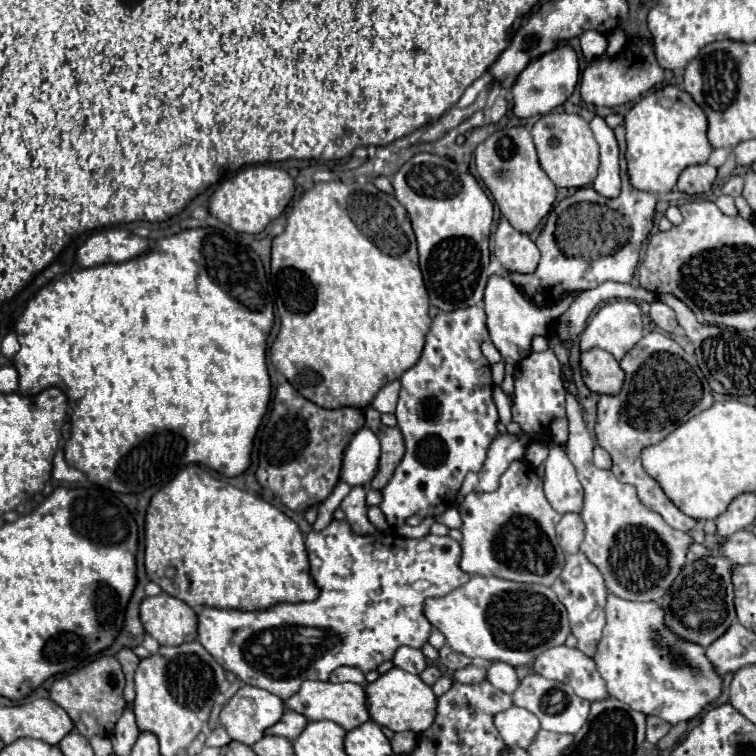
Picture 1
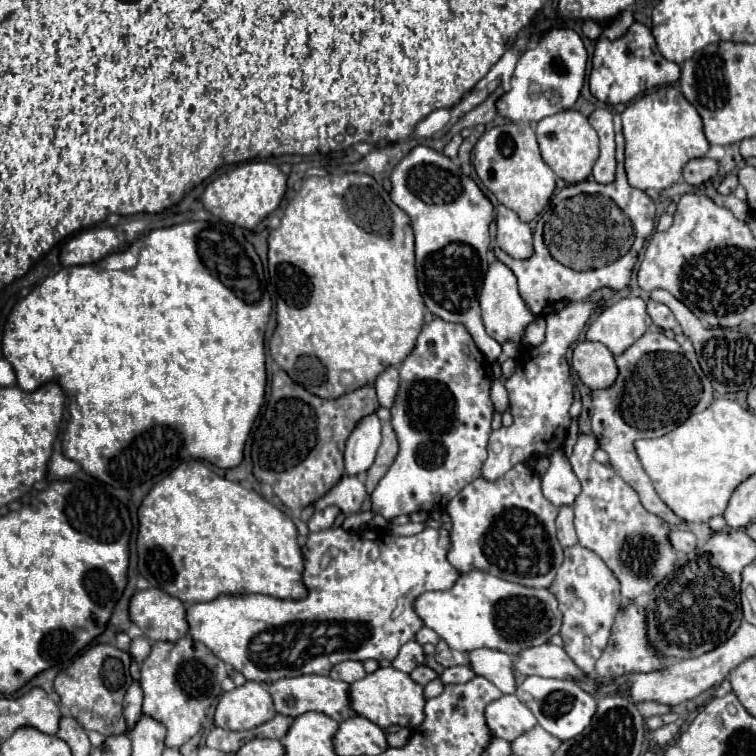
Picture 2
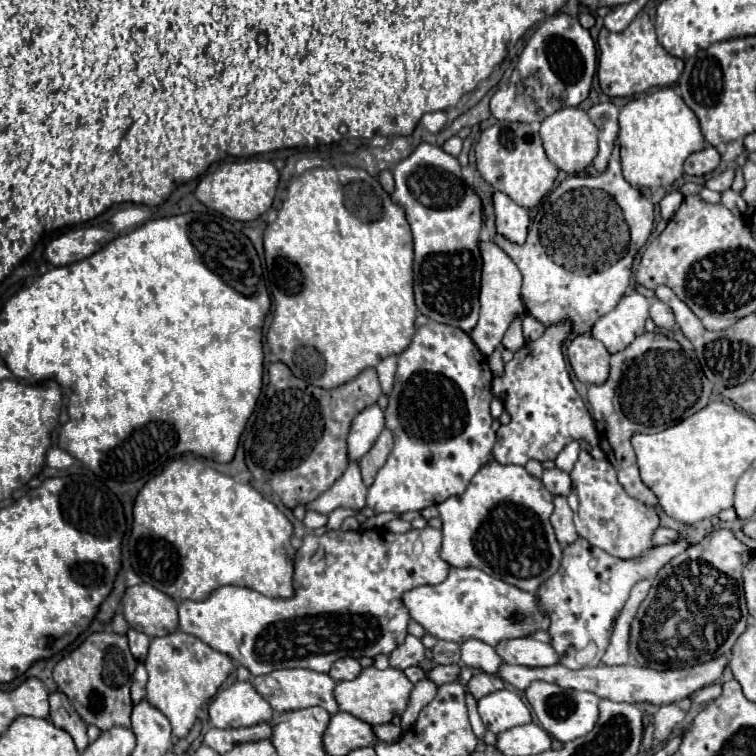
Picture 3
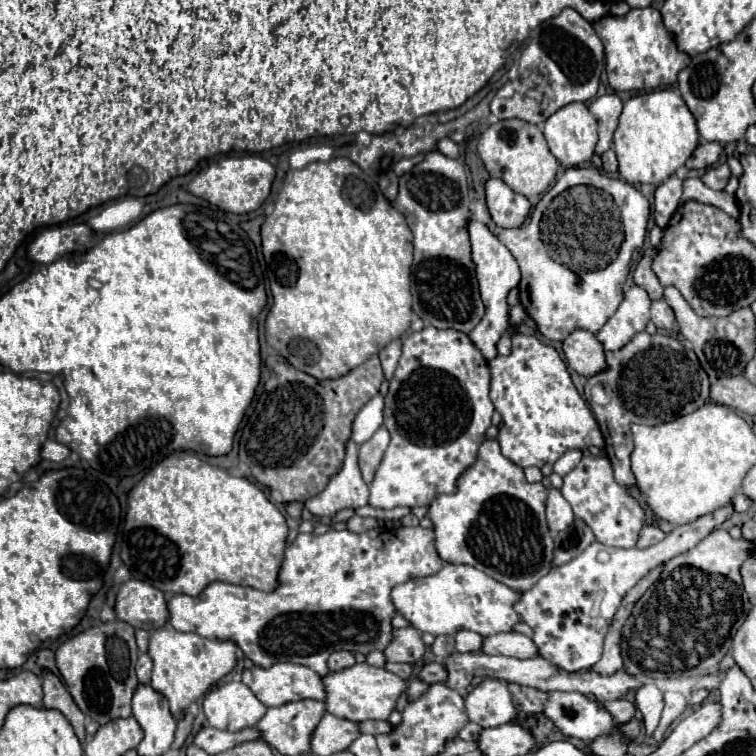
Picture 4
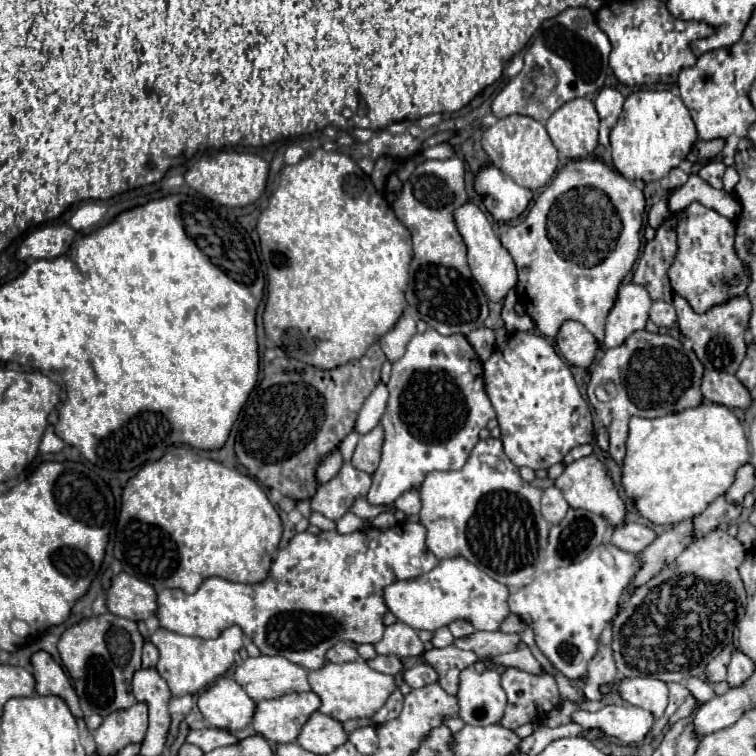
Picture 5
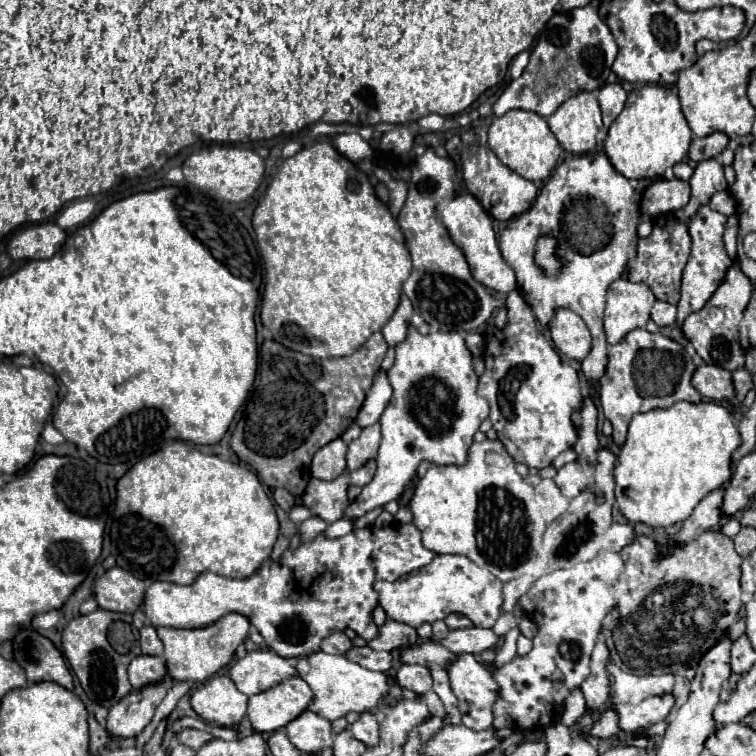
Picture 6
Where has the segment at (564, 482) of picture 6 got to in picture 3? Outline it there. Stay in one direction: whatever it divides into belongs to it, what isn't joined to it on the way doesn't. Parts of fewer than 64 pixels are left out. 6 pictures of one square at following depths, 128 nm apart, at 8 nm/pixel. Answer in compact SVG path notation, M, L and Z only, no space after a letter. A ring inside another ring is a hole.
M586 450L580 452L574 470L570 472L572 490L566 496L572 512L578 536L586 538L592 546L606 550L612 556L632 558L652 548L652 532L658 528L658 516L654 508L628 496L616 480L616 470L608 460L596 460Z

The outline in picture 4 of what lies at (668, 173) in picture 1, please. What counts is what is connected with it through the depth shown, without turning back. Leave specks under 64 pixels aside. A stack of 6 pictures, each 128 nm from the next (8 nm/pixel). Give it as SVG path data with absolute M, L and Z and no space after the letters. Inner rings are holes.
M654 90L632 96L624 102L618 128L614 132L614 152L618 156L618 172L630 184L662 184L668 180L694 152L700 136L696 120L682 96L674 90Z

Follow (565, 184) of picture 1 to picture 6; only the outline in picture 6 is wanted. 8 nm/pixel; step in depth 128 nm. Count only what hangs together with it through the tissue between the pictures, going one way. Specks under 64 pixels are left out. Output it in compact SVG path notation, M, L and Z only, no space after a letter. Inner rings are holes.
M592 92L570 96L554 114L546 118L556 142L568 154L586 154L594 150L598 130L602 128L600 108Z

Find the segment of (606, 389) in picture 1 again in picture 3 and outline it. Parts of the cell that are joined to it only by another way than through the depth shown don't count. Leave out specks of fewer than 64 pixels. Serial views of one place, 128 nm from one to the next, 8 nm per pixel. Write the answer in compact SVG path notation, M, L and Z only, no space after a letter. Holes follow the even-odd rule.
M580 334L570 342L568 360L580 382L604 384L608 378L610 354L604 344L590 334Z

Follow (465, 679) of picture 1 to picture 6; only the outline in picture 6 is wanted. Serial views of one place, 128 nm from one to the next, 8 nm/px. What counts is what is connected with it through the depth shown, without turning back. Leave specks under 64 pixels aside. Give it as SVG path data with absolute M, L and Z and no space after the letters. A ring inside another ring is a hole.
M402 664L398 670L398 684L404 690L414 692L416 696L424 696L432 690L432 678L426 666L420 664Z

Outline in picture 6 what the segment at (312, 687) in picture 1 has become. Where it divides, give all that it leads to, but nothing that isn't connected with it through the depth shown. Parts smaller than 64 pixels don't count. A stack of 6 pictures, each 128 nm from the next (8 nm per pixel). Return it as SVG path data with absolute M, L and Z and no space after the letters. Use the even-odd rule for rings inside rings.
M270 650L248 652L230 668L230 678L246 696L264 692L290 676L296 676L296 668L290 664L290 660L280 658Z

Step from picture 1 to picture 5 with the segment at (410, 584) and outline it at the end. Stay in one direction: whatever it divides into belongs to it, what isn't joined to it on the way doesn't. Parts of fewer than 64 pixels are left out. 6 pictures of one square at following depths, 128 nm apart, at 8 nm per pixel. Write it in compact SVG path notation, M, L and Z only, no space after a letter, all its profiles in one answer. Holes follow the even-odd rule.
M400 522L388 530L365 527L344 536L338 532L320 532L318 536L310 532L296 534L290 540L290 544L276 554L268 578L254 586L212 576L206 578L194 594L186 594L180 588L164 588L162 592L158 592L156 598L156 616L160 620L160 626L176 634L216 638L226 626L238 624L244 630L244 634L252 638L252 642L260 648L262 654L284 656L290 662L308 670L320 668L320 664L324 664L326 650L340 640L356 644L376 644L382 640L382 618L388 610L382 598L382 588L396 580L410 580L424 572L430 572L438 564L438 560L426 548L426 528L418 522Z

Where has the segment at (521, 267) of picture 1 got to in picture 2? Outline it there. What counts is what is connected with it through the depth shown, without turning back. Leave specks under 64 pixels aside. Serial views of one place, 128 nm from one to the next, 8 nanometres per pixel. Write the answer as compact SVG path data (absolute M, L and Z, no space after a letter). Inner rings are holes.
M504 204L498 206L498 246L514 258L532 256L532 230L526 222L518 218L518 214Z

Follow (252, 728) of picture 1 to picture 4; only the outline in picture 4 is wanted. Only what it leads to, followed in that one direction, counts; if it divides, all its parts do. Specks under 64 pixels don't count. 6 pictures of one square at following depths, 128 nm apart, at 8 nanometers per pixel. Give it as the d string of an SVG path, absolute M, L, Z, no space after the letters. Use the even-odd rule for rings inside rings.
M224 682L204 696L202 710L210 726L238 732L252 728L264 716L266 706L242 682Z

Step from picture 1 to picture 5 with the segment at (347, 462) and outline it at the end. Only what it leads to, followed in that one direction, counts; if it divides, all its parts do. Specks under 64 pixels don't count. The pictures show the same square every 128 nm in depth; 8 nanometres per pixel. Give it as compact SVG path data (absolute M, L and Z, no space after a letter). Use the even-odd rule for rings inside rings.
M380 382L372 390L372 394L366 398L366 402L358 414L358 420L356 420L356 432L358 434L370 432L380 422L380 416L386 410L386 402L388 402L388 388L386 388L386 384Z

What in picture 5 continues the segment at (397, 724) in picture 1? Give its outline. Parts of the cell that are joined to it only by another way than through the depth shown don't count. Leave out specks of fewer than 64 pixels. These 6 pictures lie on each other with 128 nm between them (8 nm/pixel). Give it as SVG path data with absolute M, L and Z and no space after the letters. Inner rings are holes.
M354 660L344 664L324 662L322 668L308 670L308 682L312 692L316 692L322 700L320 712L338 722L346 722L350 718L370 718L380 706L384 706L386 698L396 688L394 676L372 670L364 660Z

